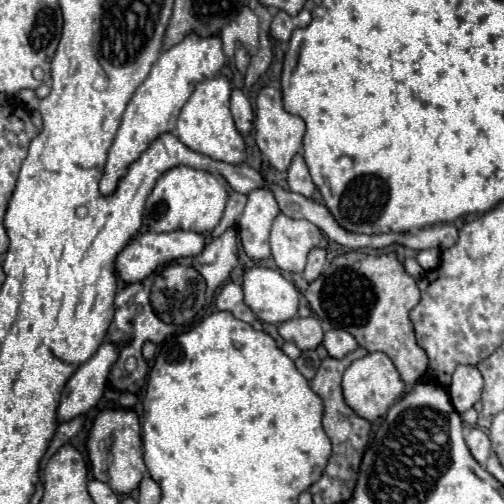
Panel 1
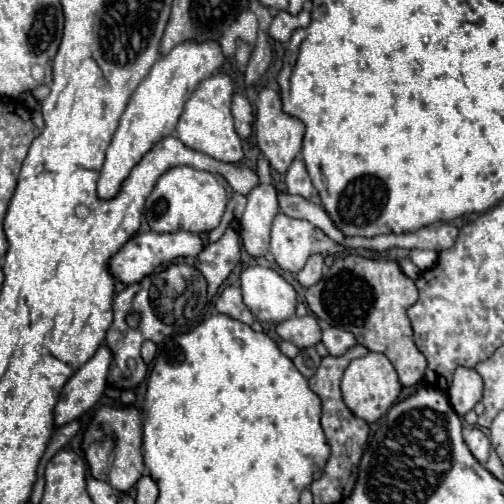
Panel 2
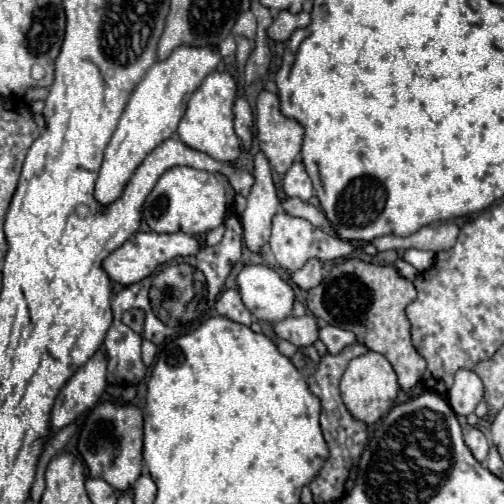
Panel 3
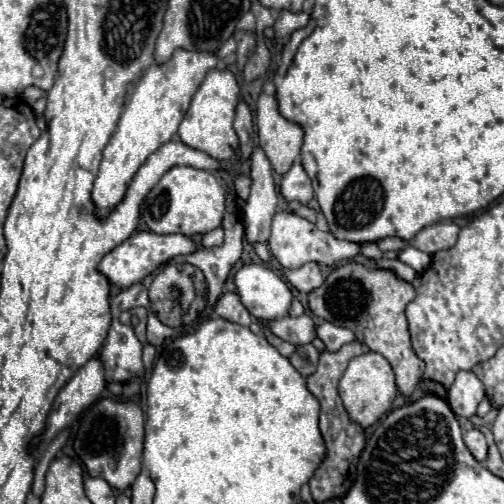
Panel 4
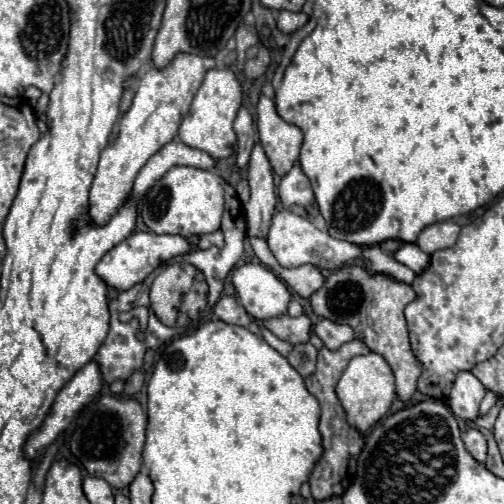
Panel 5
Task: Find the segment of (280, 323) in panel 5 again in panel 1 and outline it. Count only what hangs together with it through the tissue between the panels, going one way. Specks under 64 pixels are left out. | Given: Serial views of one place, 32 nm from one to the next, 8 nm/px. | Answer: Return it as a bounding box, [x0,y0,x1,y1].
[278,316,324,350]

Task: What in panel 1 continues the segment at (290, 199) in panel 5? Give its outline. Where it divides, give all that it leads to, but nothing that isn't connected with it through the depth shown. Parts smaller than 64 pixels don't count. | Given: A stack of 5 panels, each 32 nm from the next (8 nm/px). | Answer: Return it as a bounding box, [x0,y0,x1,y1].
[286,154,316,198]

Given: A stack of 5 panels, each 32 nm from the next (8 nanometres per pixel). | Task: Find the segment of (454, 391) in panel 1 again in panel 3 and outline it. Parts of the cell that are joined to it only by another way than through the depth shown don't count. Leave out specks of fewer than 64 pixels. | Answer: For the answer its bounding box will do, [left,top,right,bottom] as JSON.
[448,370,484,416]

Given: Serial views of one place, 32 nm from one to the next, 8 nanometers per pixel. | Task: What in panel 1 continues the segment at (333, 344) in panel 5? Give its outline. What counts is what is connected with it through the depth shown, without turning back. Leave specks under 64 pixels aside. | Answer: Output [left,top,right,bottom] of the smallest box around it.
[324,330,358,358]

